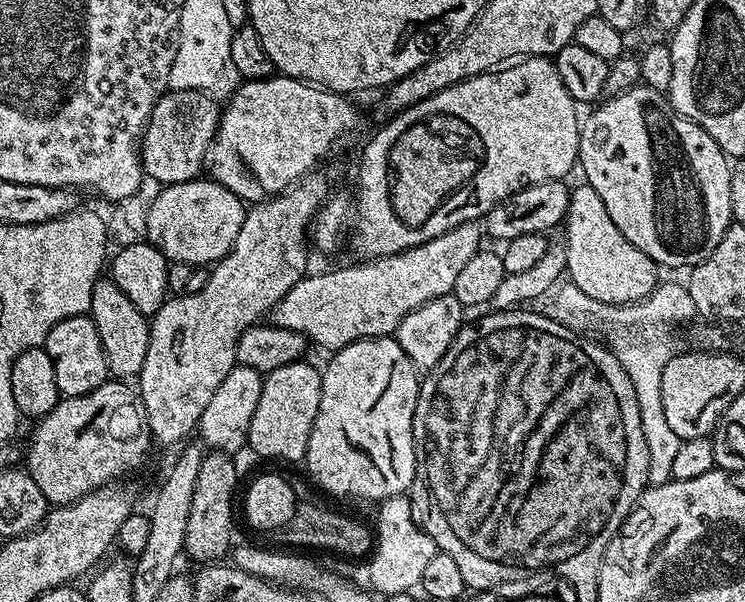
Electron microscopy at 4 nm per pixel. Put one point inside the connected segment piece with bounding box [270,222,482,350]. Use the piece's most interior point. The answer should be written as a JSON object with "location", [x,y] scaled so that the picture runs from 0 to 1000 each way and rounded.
{"location":[497,495]}

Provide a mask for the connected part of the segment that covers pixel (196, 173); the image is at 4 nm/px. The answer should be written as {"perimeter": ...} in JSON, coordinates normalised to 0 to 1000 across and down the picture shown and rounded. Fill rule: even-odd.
{"perimeter":[[[266,150],[221,153],[207,176],[188,228],[188,267],[193,271],[195,294],[200,301],[211,299],[215,309],[264,297],[275,284],[297,184],[291,161],[281,154]]]}

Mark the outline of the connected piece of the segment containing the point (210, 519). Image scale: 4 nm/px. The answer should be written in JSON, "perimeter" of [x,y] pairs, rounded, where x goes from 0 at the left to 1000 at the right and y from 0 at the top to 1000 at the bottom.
{"perimeter":[[[289,748],[272,759],[262,796],[260,824],[250,872],[247,912],[268,934],[290,934],[307,922],[311,899],[311,829],[317,824],[317,771],[310,756]]]}

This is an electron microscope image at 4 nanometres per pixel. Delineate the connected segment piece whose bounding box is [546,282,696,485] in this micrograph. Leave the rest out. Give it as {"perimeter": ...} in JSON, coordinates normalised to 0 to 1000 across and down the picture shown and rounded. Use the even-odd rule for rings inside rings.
{"perimeter":[[[757,468],[740,487],[741,507],[733,512],[734,523],[750,538],[768,542],[776,537],[773,533],[789,533],[824,553],[820,581],[830,601],[835,601],[835,615],[846,621],[846,635],[851,635],[851,654],[856,661],[862,728],[867,728],[870,749],[871,806],[891,804],[902,796],[899,779],[914,733],[894,703],[894,681],[889,681],[889,615],[894,615],[894,601],[899,601],[899,595],[910,585],[902,550],[934,525],[932,495],[926,495],[922,477],[917,470],[891,470],[882,470],[866,498],[854,498],[848,505],[815,505],[792,495],[792,488],[781,488],[773,472]]]}

